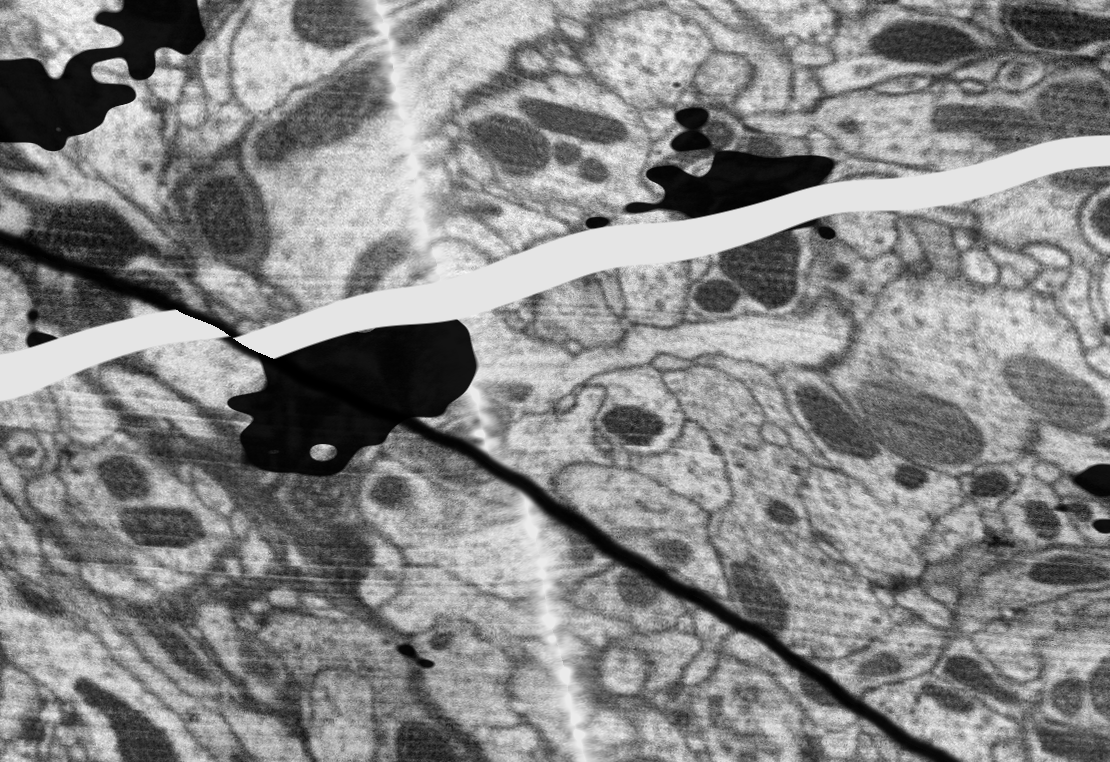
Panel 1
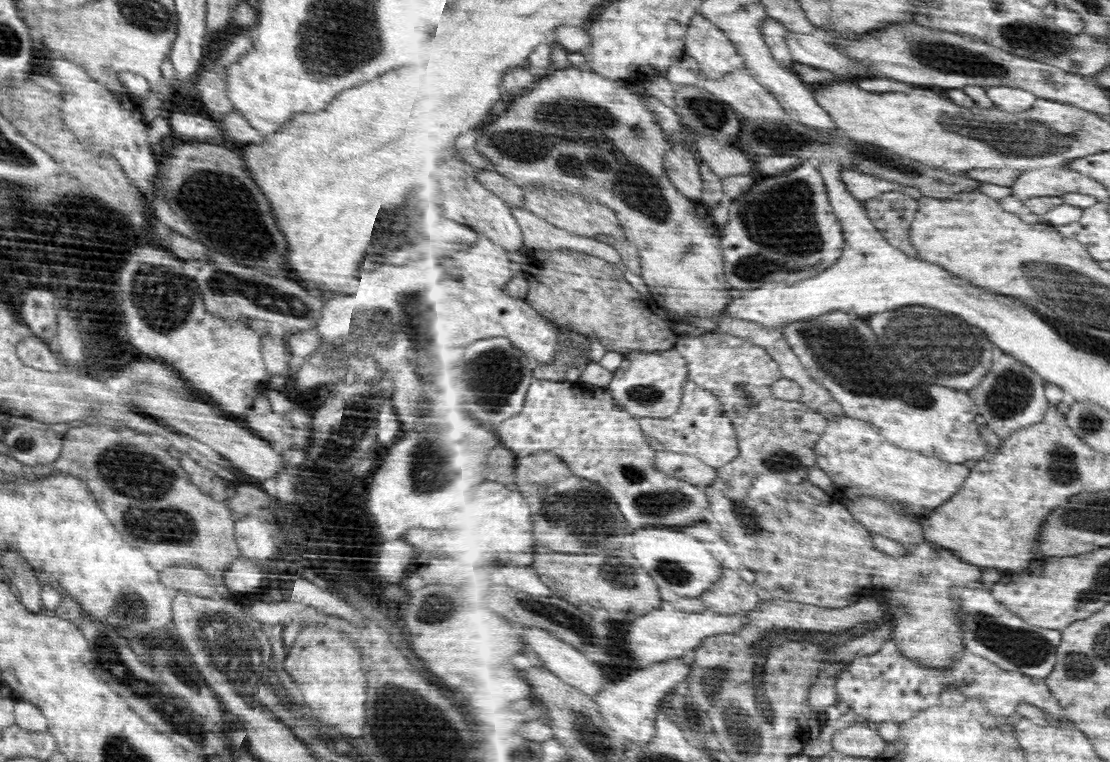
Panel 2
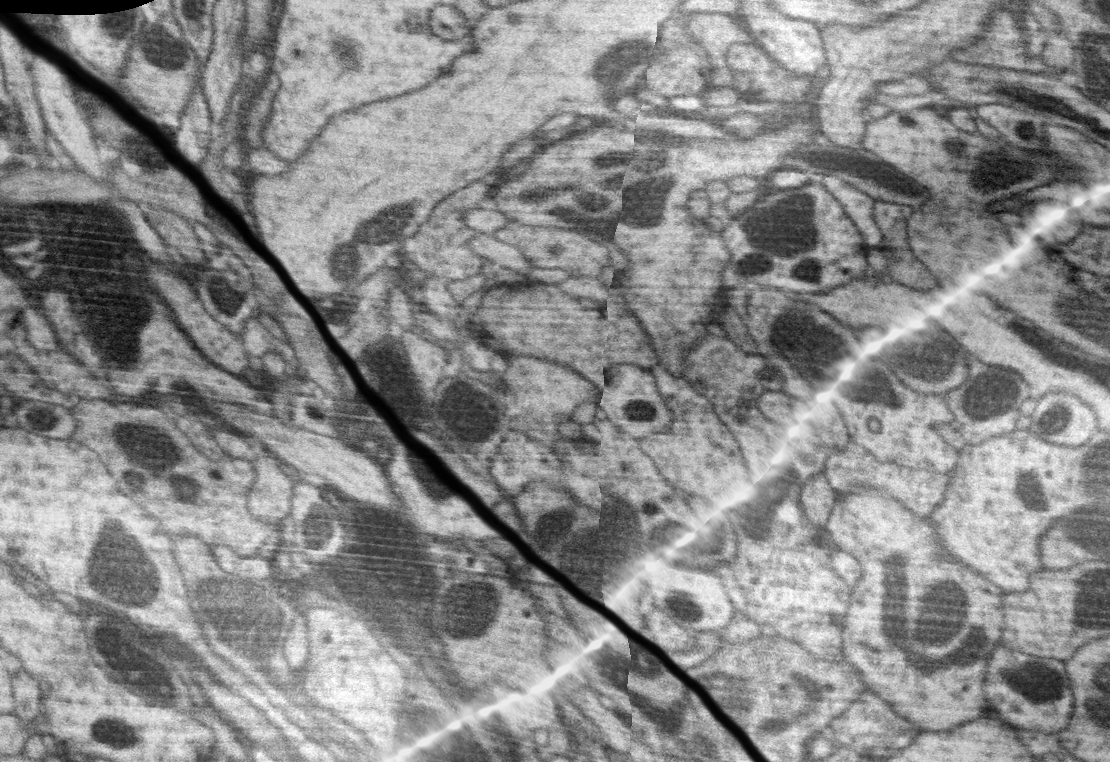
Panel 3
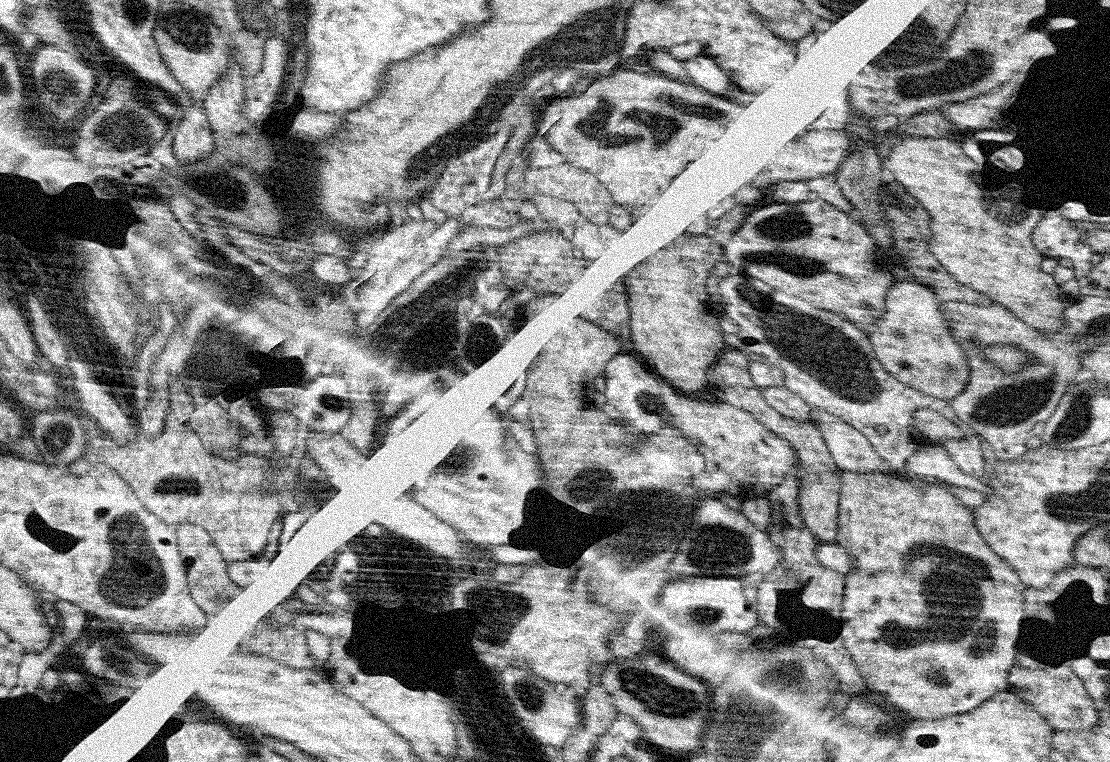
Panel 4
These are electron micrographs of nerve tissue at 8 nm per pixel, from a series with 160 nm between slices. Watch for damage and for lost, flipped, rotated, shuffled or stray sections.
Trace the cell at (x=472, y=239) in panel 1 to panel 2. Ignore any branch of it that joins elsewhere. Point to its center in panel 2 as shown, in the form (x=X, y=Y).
(x=471, y=203)

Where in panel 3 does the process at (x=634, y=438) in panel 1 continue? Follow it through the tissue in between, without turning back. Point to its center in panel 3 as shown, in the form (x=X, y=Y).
(x=630, y=395)

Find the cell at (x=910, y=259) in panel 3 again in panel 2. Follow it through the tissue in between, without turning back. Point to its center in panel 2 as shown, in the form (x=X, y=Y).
(x=894, y=214)

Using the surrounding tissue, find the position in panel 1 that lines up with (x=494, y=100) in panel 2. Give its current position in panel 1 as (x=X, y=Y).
(x=506, y=91)

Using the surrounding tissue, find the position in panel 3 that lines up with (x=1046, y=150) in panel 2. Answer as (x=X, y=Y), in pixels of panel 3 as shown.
(x=1045, y=171)

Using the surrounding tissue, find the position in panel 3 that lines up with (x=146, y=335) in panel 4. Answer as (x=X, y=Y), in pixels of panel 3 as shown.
(x=165, y=348)

